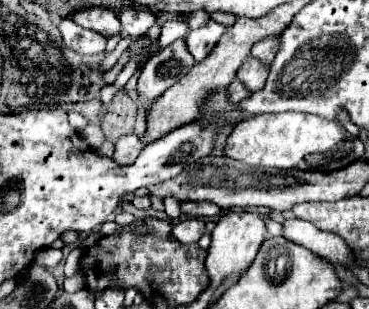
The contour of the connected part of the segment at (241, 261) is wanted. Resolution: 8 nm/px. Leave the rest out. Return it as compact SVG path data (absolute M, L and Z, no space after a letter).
M246 211L228 213L228 215L220 217L218 225L212 231L212 243L208 247L208 257L206 257L206 271L210 275L210 287L216 289L228 275L240 273L242 269L250 267L260 245L266 239L266 219L270 219L270 217L246 213Z

